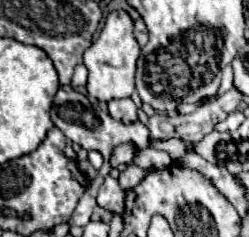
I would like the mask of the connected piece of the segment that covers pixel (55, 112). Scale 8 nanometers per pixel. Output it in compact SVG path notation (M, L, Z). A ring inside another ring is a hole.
M60 90L56 94L56 100L54 100L54 106L50 110L50 118L54 122L54 126L58 130L64 132L64 136L76 144L80 144L82 148L86 150L98 150L98 152L112 152L118 144L124 144L124 142L134 142L138 148L156 148L156 150L164 150L172 156L172 160L176 158L182 158L184 152L186 152L186 144L182 140L166 140L166 142L150 142L148 138L148 128L136 120L136 122L130 122L130 124L122 124L122 122L116 122L106 110L102 110L98 106L96 100L90 100L88 96L80 94L80 92L64 92Z

